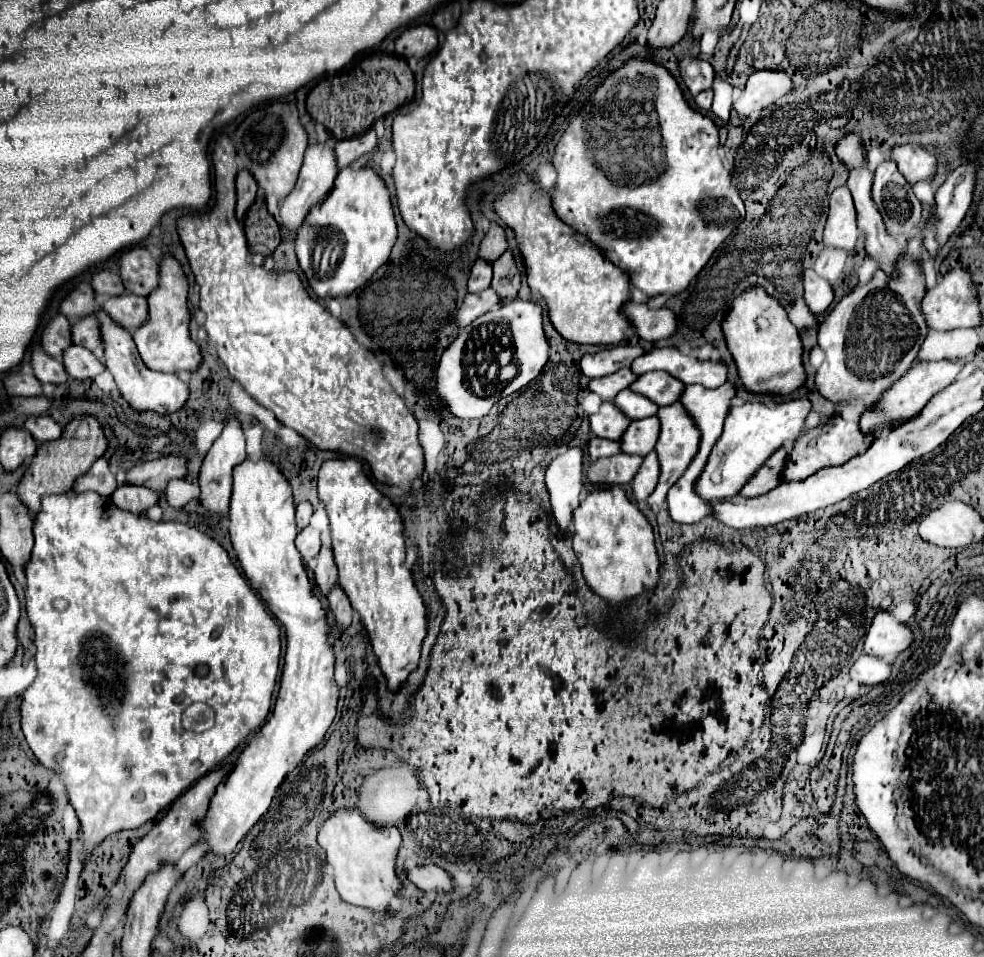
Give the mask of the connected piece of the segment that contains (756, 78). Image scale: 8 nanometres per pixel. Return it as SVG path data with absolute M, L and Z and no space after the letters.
M755 71L747 79L739 99L733 101L733 109L741 117L749 117L749 115L769 107L771 103L775 103L779 97L783 97L791 89L793 89L793 83L787 73L783 73L783 71Z

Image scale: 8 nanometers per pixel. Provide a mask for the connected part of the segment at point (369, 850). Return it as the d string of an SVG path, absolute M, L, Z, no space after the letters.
M347 807L335 811L319 827L317 843L325 849L327 863L333 867L335 887L345 901L375 911L389 911L389 903L397 899L397 891L401 889L401 881L395 875L395 857L401 847L397 827L377 827L359 809Z

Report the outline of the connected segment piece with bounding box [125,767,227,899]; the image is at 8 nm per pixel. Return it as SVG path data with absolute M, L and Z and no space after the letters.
M219 767L211 773L207 773L203 779L199 779L187 793L183 793L167 811L167 815L133 847L133 853L127 861L125 867L125 879L127 879L127 899L131 899L133 891L143 883L147 871L157 871L161 867L163 861L179 861L179 857L193 845L199 841L201 837L201 827L199 821L203 819L203 815L207 813L209 801L215 795L217 785L223 781L223 777L227 775L227 767Z

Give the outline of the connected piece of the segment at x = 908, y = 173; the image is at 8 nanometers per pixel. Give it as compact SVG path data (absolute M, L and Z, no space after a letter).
M897 145L891 151L891 159L909 183L931 179L937 169L937 157L921 145Z

